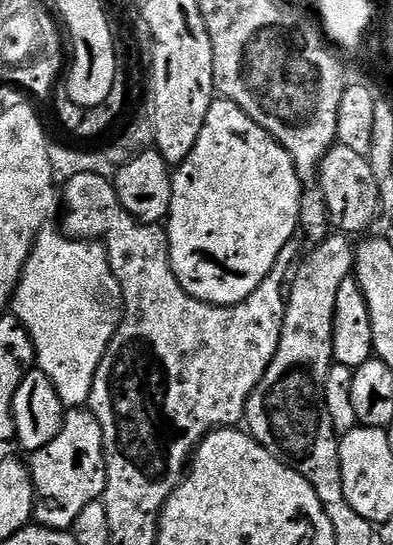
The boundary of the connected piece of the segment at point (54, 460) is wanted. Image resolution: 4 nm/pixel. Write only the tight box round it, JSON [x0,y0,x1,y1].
[28,407,105,529]

